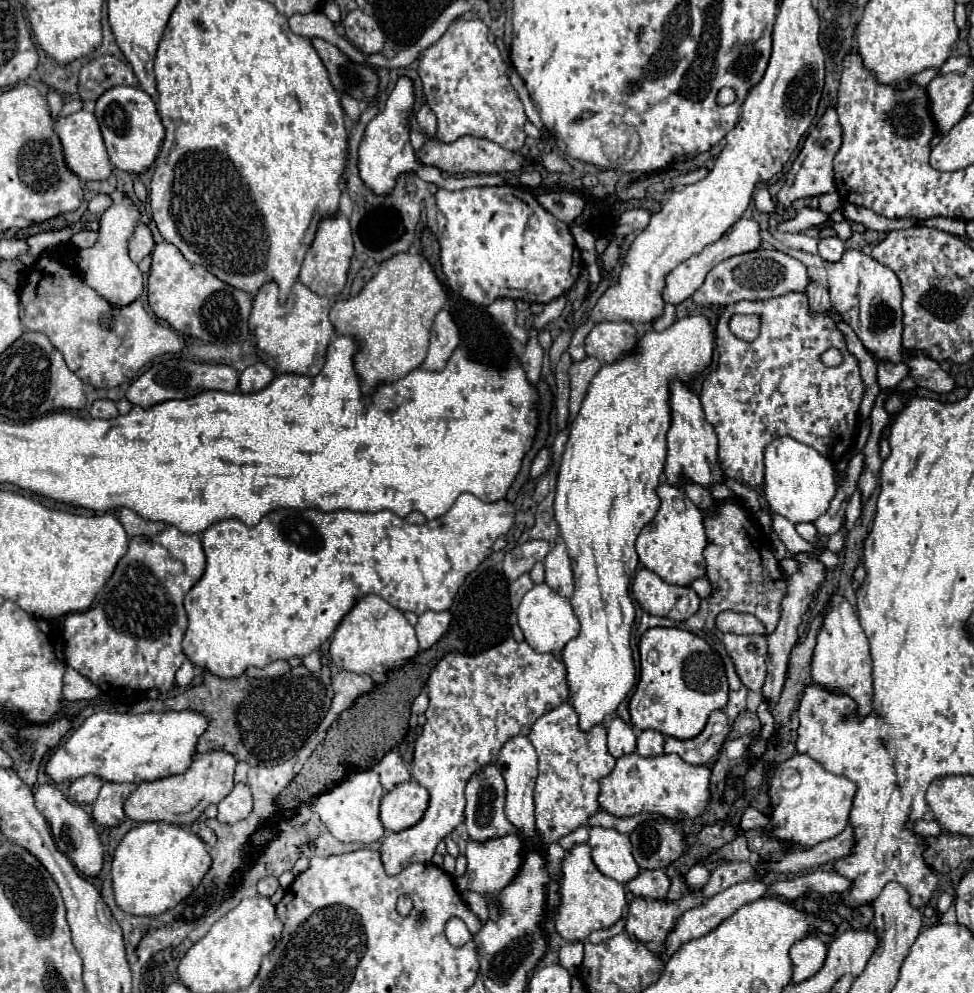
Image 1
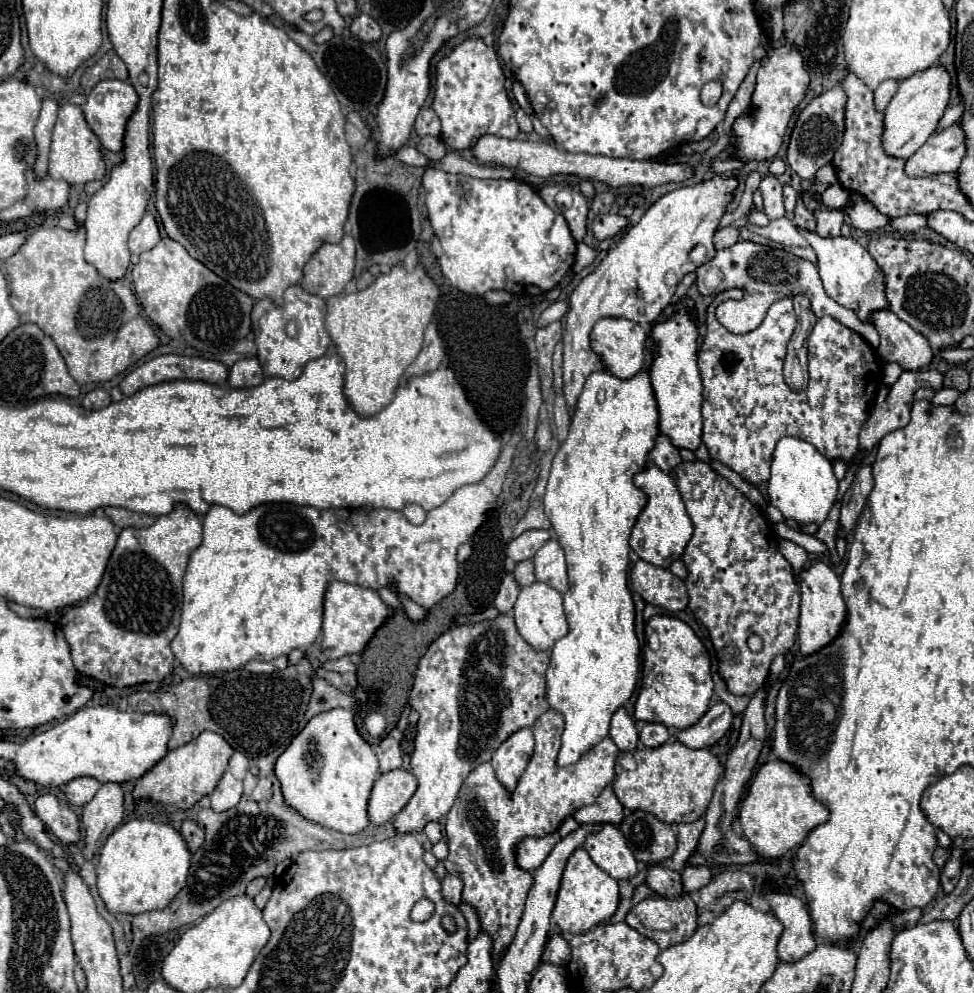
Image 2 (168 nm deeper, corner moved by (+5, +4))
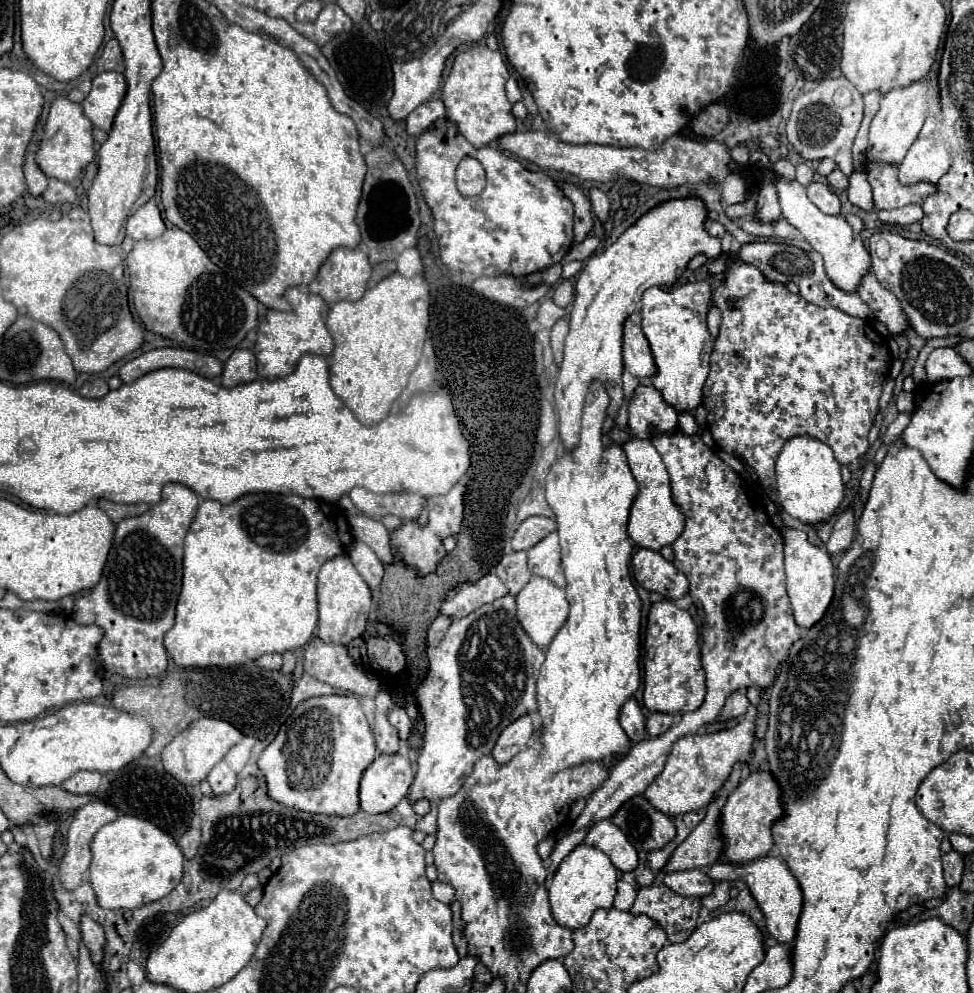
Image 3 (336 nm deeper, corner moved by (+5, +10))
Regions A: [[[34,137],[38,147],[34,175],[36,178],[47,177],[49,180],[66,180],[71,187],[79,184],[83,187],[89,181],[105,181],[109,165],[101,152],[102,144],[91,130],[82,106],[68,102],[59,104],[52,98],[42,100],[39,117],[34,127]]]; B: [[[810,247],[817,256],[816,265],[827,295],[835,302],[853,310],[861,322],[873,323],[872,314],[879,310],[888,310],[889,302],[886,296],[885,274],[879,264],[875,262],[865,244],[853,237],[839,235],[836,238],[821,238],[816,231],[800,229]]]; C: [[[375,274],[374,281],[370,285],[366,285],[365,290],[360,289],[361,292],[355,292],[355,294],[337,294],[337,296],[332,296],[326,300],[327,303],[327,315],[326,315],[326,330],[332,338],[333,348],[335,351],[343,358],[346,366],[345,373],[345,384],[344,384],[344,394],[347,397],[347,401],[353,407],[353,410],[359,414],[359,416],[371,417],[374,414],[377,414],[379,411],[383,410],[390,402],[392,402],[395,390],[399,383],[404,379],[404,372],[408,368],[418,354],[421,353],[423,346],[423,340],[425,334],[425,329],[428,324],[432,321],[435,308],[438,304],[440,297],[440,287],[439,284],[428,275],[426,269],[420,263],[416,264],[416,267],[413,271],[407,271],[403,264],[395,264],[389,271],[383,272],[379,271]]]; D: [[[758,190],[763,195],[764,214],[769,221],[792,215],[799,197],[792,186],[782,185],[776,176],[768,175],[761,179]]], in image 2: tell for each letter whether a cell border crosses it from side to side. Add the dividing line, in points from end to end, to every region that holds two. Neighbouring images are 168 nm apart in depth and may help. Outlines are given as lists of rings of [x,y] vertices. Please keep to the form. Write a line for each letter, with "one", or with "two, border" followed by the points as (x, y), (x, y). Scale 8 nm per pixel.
A: two, border (60, 104), (51, 132), (47, 176)
B: one
C: one
D: two, border (782, 185), (783, 206), (786, 214)

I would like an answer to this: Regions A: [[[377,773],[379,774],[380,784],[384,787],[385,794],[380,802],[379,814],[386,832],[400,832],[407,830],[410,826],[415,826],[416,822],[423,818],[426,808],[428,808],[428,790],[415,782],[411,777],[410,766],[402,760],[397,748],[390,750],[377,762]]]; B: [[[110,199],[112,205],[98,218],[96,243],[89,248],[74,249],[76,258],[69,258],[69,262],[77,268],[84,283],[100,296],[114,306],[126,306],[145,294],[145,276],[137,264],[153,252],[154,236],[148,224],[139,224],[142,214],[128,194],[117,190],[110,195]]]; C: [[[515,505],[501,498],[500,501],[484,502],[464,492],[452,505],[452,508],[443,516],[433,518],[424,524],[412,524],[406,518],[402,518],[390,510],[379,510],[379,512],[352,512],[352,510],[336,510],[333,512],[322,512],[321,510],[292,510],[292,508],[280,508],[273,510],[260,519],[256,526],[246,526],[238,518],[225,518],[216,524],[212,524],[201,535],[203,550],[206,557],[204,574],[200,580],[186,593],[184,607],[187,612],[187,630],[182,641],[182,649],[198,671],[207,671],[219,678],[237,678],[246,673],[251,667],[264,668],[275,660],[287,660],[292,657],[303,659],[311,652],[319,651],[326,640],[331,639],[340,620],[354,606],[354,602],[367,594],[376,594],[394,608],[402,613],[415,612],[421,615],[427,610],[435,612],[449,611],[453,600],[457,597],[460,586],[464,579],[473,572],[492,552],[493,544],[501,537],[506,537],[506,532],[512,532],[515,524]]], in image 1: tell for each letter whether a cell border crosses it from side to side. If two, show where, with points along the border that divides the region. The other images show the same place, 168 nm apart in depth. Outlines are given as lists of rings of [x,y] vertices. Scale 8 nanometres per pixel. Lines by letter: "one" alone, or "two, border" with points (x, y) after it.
A: two, border (412, 778), (400, 781), (385, 791)
B: two, border (139, 224), (134, 229), (128, 242), (129, 257), (136, 264)
C: one

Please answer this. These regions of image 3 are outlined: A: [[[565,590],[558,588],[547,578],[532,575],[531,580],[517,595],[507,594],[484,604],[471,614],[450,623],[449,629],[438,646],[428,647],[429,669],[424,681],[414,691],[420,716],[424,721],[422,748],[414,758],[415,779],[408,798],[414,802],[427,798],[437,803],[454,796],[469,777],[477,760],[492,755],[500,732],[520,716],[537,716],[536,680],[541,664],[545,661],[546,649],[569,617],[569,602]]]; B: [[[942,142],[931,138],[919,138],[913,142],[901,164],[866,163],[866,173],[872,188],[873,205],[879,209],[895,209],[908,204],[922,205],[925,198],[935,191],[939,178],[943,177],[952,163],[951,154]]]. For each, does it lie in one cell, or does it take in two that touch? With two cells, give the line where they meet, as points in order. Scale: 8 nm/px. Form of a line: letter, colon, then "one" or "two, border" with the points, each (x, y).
A: two, border (516, 595), (515, 607), (518, 622), (526, 635), (545, 649)
B: two, border (898, 165), (897, 178), (900, 183), (908, 185), (918, 181), (927, 181), (934, 186)

